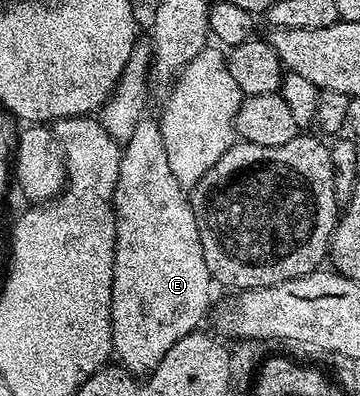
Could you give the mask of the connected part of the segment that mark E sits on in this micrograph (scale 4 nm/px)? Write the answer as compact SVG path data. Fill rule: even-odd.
M142 117L123 145L112 205L117 224L112 282L113 353L130 373L144 376L158 366L172 345L199 327L214 289L195 213L187 191L176 180L168 162L157 117Z

